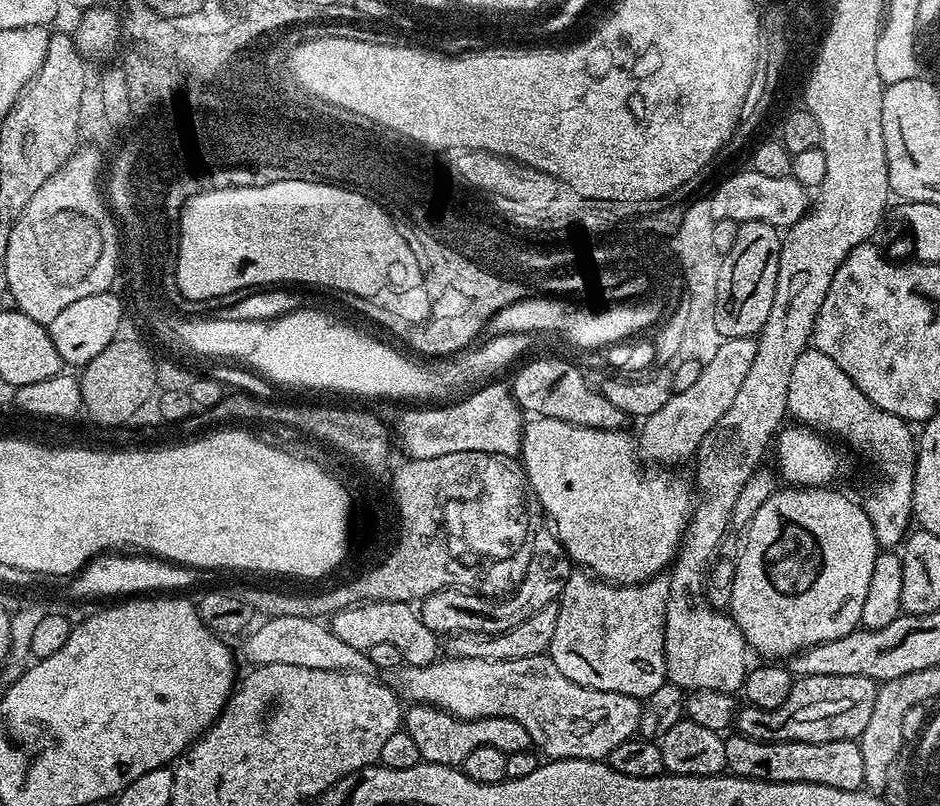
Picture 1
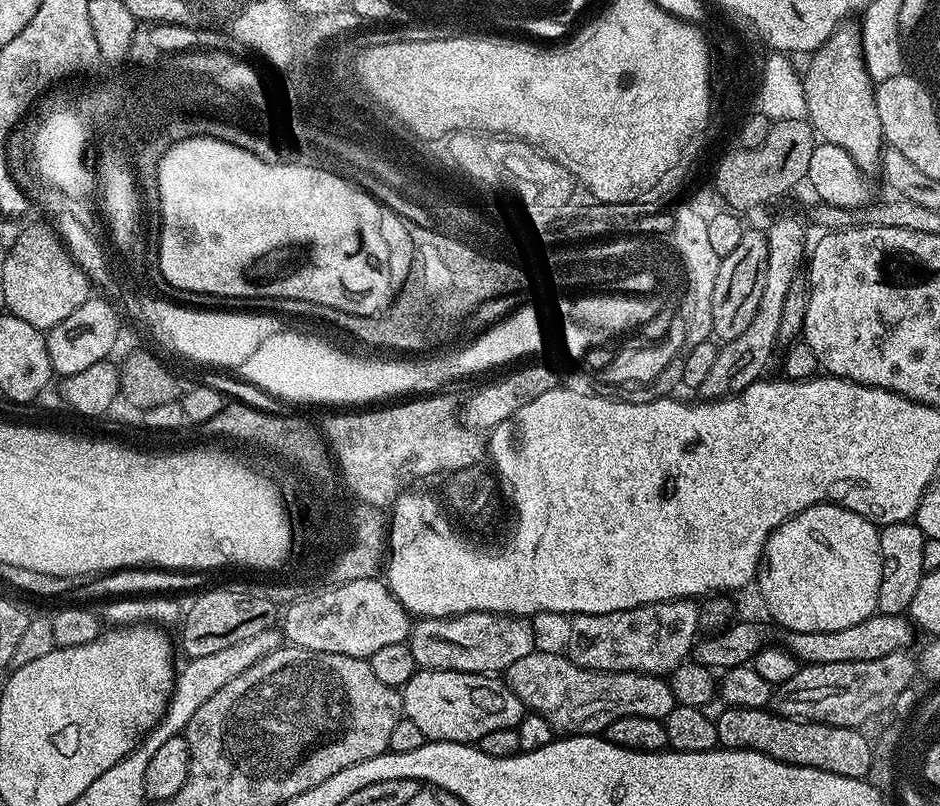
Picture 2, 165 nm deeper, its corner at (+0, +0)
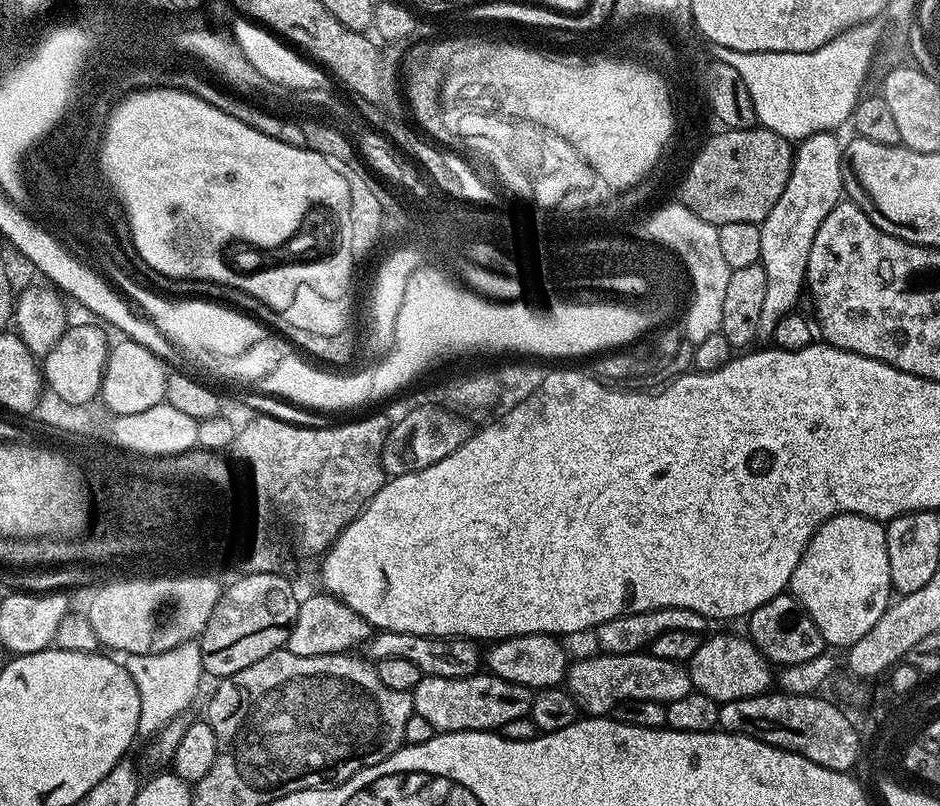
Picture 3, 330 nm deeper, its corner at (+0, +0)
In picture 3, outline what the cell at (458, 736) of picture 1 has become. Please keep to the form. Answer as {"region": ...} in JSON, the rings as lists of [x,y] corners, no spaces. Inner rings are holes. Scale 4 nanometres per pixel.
{"region":[[[477,674],[475,676],[459,676],[458,678],[442,678],[441,676],[421,675],[418,686],[410,693],[415,715],[426,718],[430,726],[442,732],[490,732],[506,726],[506,722],[514,722],[514,718],[522,718],[532,711],[533,689],[522,686],[518,682],[503,680],[500,676]]]}

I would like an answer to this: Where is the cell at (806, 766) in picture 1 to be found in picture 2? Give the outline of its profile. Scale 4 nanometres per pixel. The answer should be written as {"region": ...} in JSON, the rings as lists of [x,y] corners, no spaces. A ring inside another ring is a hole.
{"region":[[[725,707],[721,716],[715,717],[716,743],[722,748],[745,748],[766,754],[778,762],[786,762],[794,766],[810,766],[814,770],[826,770],[830,774],[842,774],[842,778],[862,780],[870,770],[873,745],[863,736],[860,728],[843,728],[829,724],[815,724],[809,720],[790,720],[787,716],[778,716],[765,708]]]}

